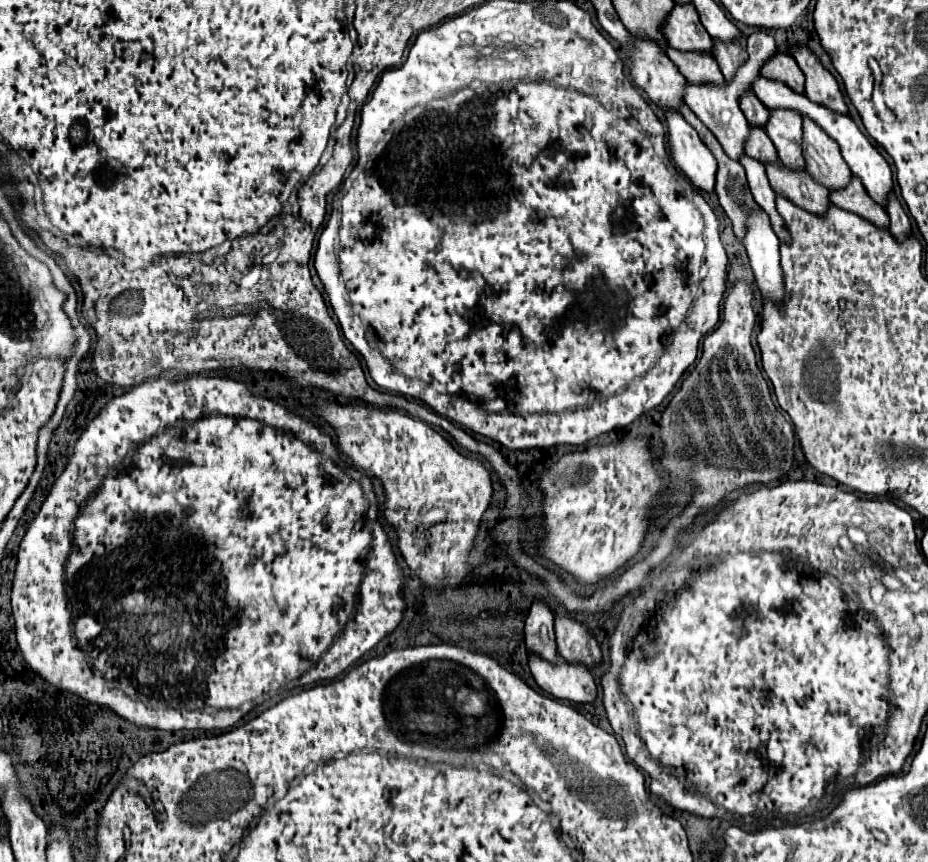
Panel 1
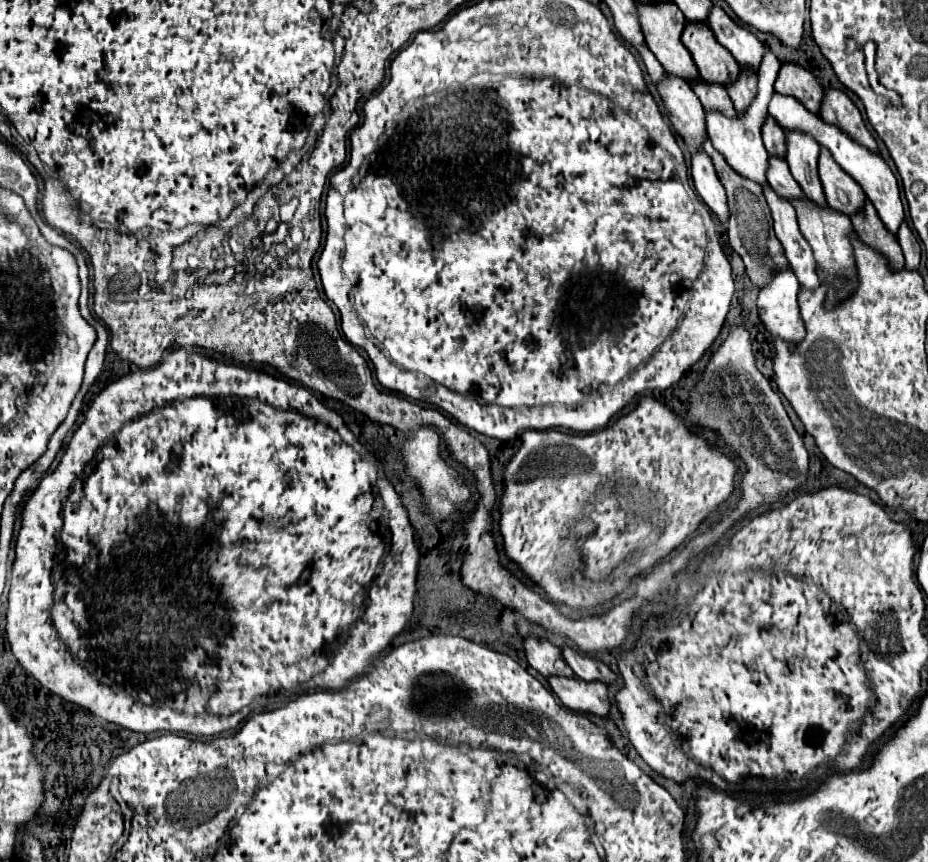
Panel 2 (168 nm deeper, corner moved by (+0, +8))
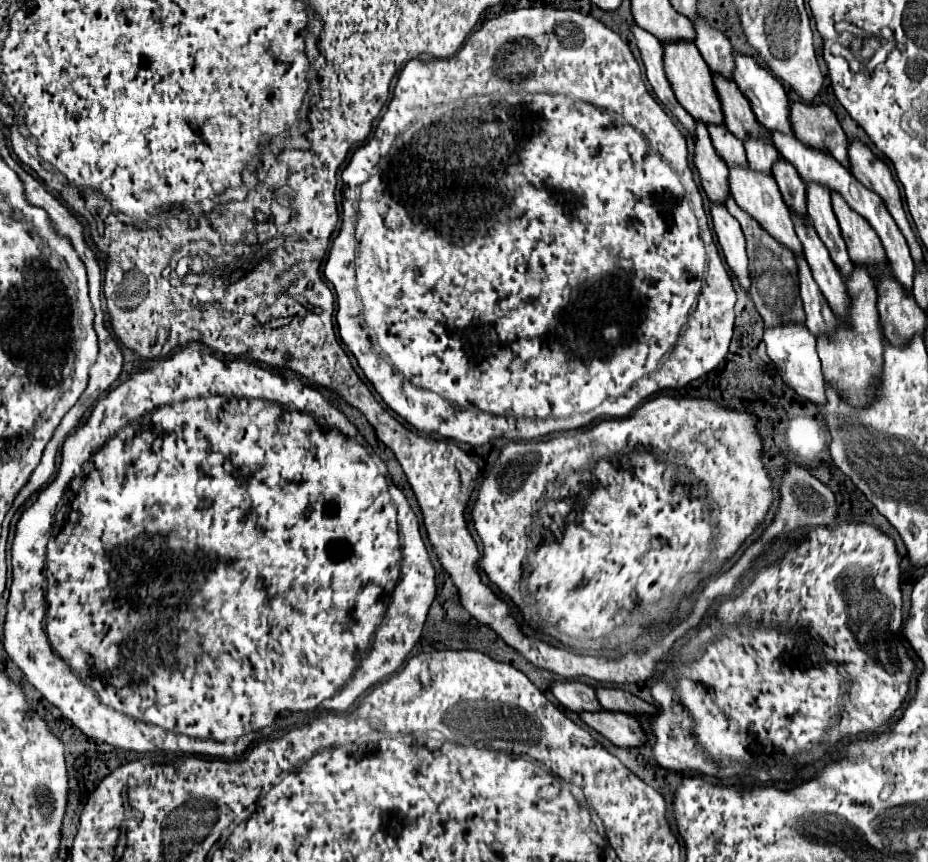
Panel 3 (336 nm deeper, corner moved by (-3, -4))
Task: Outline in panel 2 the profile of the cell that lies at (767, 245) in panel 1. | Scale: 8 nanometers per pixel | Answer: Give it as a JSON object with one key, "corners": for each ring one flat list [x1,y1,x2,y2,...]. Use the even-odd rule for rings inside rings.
{"corners":[[792,270,778,272,772,276,768,286,758,296,758,316,772,338,780,338,790,348,800,344,806,336,804,320,798,308,800,284]]}

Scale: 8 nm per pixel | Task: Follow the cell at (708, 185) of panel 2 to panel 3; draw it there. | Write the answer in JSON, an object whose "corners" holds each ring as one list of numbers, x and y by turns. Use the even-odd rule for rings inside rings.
{"corners":[[711,204,711,218,729,268,739,278,741,286,749,290,749,270,747,270,749,260,745,254,745,238,739,222,727,212,725,204]]}

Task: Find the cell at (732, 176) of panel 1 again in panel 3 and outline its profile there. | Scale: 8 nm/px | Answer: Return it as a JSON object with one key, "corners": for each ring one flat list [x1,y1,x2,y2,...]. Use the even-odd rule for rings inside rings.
{"corners":[[727,196,725,206,731,212,731,216,735,216,739,220,745,240,747,240,749,274,751,274,749,296,755,302,755,308,761,314,765,326,775,326,775,324,791,322,791,320,803,322,803,304,801,304,801,296,799,296,797,264,793,260,793,252,787,246,783,246,781,242,771,240,771,236,759,226,759,222,739,208,739,204,733,200,733,196]]}

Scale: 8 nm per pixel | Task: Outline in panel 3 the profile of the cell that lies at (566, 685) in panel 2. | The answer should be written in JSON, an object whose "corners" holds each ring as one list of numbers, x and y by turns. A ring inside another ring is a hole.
{"corners":[[599,710,599,712,579,712,579,716,589,728,593,728,595,732,599,732,617,746,639,746,645,742,645,734,631,714]]}

